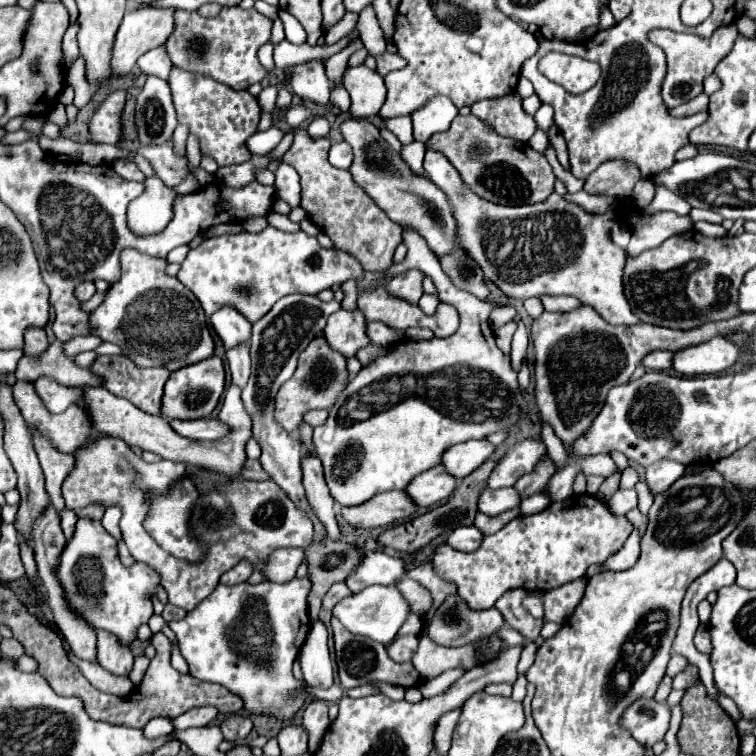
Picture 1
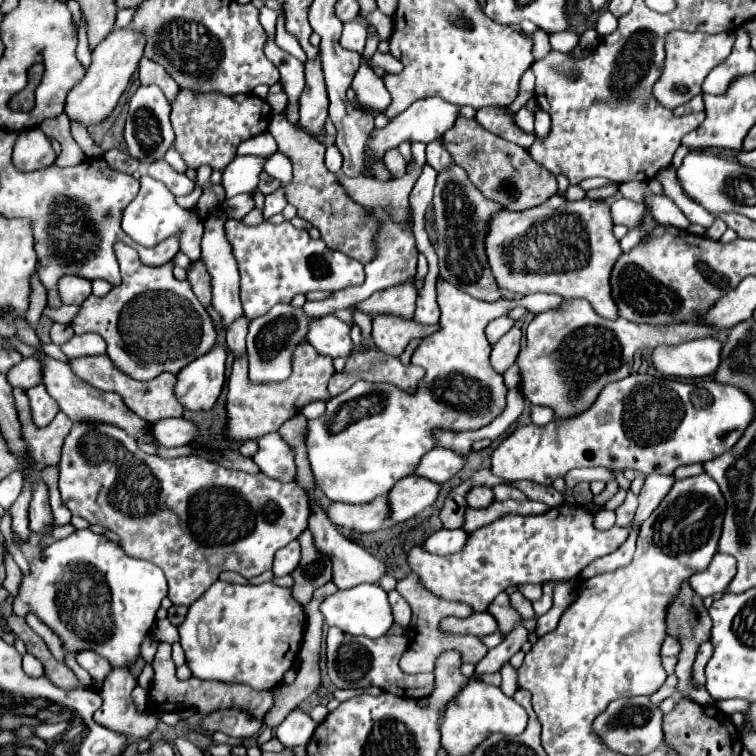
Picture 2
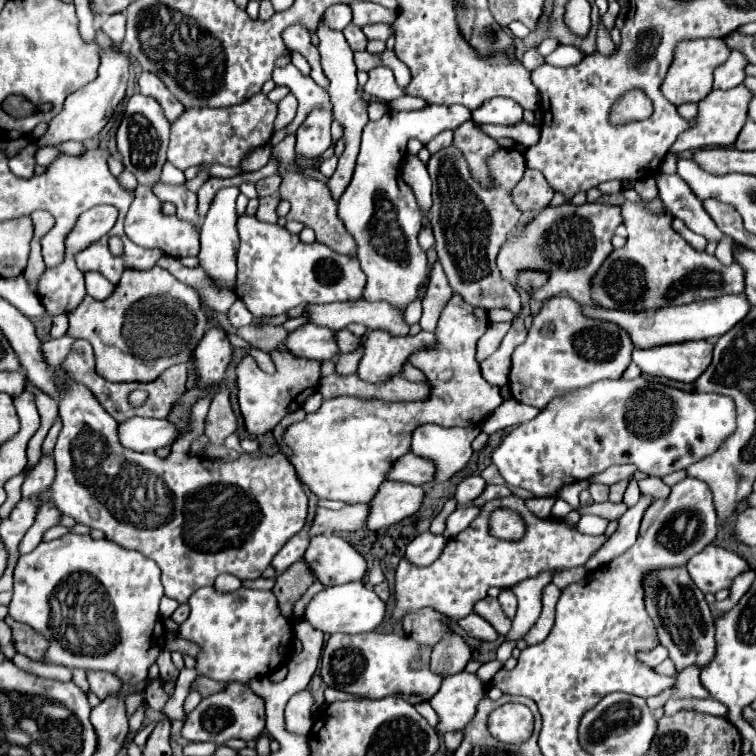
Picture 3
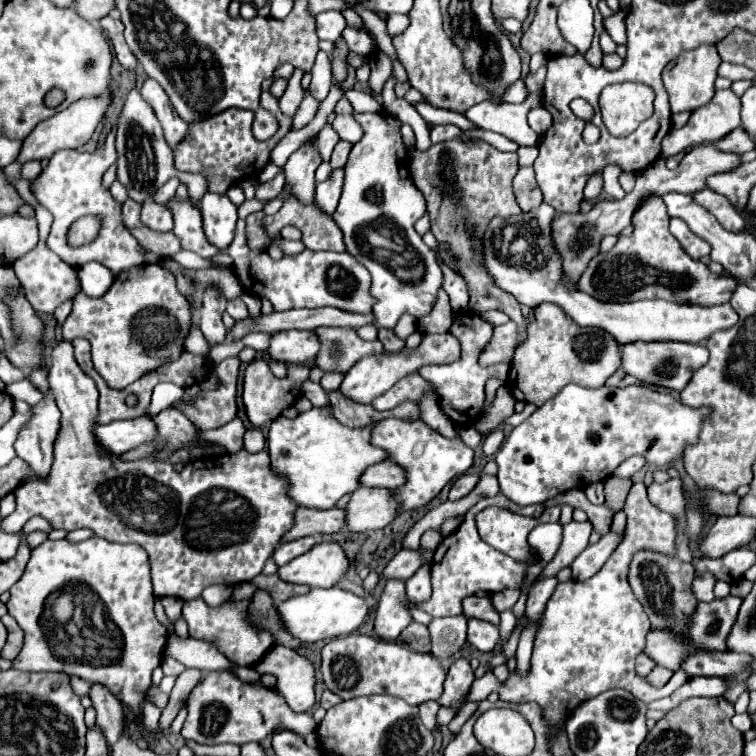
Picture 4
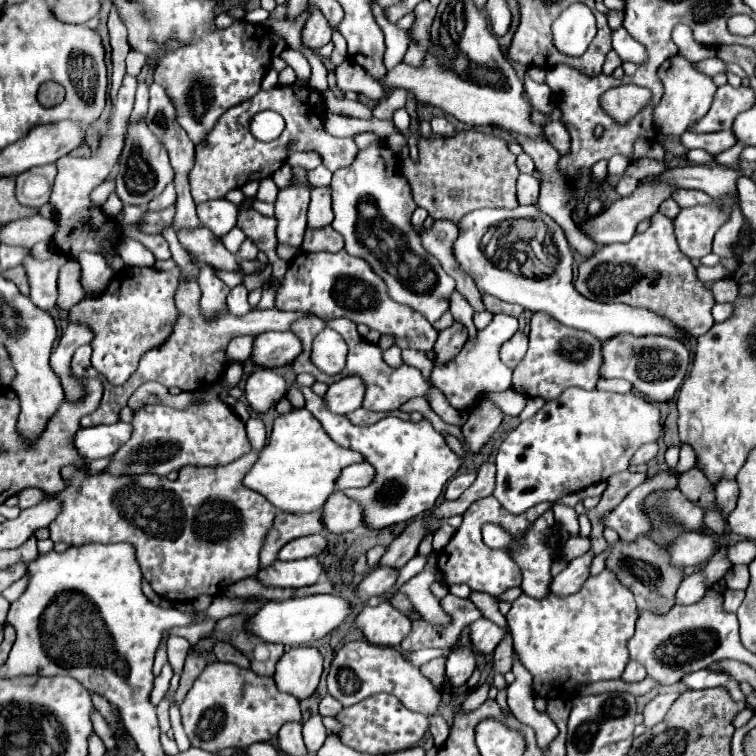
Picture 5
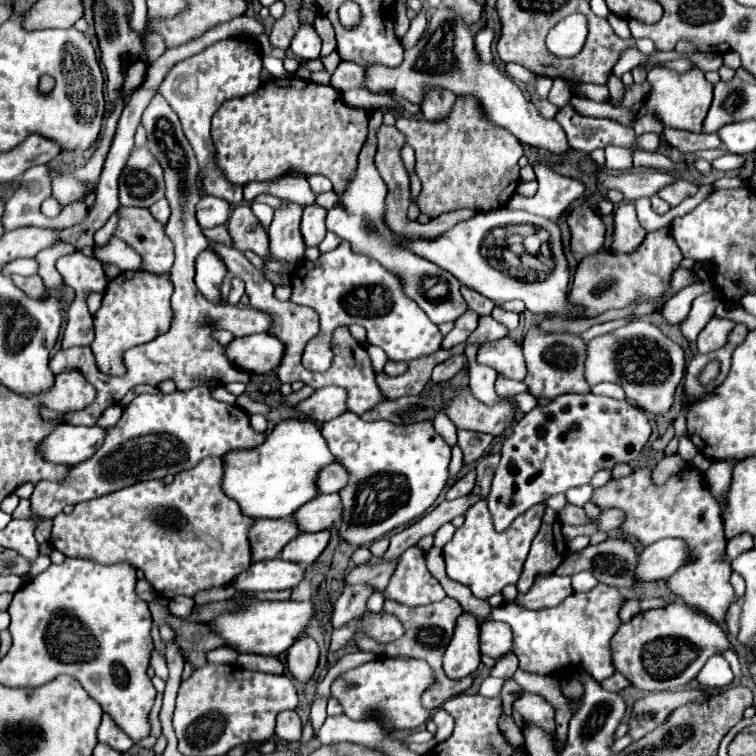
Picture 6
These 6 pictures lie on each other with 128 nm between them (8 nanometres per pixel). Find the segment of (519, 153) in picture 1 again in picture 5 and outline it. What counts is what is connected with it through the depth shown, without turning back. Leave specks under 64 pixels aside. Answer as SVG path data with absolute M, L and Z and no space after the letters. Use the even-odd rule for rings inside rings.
M520 174L516 188L518 188L518 202L520 204L536 204L538 202L540 184L532 174Z

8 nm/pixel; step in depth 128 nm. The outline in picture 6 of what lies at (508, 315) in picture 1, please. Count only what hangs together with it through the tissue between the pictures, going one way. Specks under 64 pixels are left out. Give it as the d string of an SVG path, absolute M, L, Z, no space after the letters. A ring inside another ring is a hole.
M510 336L482 344L478 350L478 362L486 364L486 366L494 368L496 372L500 372L508 378L514 378L514 380L522 380L524 372L526 372L522 348Z

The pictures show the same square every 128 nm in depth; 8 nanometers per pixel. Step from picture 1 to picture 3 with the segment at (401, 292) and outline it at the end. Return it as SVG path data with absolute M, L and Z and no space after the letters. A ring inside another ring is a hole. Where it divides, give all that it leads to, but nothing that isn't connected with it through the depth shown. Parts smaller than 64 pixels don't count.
M364 298L308 306L308 314L310 322L334 330L342 330L350 322L360 322L368 330L384 328L394 336L406 336L410 330L410 326L404 322L404 310L394 308L388 302L366 302Z

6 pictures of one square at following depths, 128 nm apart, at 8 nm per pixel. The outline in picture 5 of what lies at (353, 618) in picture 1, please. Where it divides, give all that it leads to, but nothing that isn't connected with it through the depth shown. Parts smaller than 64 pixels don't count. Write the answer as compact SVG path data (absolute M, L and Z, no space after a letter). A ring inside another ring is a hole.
M310 594L302 598L290 598L284 602L266 602L256 616L248 622L248 632L260 636L268 642L278 642L284 646L304 646L314 640L328 636L332 630L344 624L350 616L348 600L334 596L334 594Z

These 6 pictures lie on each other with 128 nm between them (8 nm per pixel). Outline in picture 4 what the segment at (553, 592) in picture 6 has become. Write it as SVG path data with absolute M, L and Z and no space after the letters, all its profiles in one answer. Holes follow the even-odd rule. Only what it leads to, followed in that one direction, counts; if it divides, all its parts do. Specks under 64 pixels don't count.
M608 530L596 544L588 544L586 550L580 552L580 556L570 566L572 578L586 580L592 574L596 574L604 566L604 562L612 556L612 552L618 548L622 538L624 538L624 534Z

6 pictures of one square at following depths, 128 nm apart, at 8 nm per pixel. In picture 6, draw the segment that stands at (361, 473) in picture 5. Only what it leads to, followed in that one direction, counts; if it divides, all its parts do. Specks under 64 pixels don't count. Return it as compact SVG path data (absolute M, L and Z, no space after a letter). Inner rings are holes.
M330 464L328 468L324 468L324 472L320 472L320 492L322 494L332 494L332 492L340 492L346 484L348 484L348 470L340 464Z

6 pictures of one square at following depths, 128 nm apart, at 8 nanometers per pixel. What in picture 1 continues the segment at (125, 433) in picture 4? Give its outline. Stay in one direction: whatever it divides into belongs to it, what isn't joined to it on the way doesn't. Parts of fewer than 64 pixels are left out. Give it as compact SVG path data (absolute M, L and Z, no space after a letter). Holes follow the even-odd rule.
M202 418L202 420L172 420L170 422L172 428L176 428L176 432L182 432L188 438L194 440L220 440L224 438L230 428L220 422L218 418Z

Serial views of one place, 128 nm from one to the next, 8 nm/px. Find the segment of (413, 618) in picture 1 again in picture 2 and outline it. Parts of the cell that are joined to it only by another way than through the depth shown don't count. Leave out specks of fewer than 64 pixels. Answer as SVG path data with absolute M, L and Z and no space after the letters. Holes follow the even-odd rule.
M394 590L394 592L388 592L388 600L390 602L390 605L392 607L392 610L394 610L394 622L400 626L400 628L408 628L408 624L410 624L410 606L408 606L408 602Z

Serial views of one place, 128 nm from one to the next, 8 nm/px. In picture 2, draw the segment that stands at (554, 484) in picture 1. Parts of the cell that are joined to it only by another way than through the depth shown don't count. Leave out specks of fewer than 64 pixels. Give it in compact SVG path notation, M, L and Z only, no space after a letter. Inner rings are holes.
M574 468L570 470L564 480L566 480L566 494L570 494L570 490L578 484L578 482L594 482L594 480L602 480L602 482L610 482L614 478L614 472L608 468Z

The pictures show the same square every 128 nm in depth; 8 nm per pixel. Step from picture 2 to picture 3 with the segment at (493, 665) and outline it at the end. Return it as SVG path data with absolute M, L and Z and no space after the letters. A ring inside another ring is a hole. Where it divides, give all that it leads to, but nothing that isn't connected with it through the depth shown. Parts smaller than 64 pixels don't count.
M544 572L536 578L528 578L512 586L512 592L518 598L518 612L512 620L512 628L506 634L506 640L518 642L532 628L532 624L536 622L542 610L542 590L550 580L552 580L552 572Z

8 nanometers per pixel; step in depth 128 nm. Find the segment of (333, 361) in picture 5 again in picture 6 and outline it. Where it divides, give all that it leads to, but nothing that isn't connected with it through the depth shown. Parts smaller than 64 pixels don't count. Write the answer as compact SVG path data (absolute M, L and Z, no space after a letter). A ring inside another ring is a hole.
M342 242L336 250L320 254L318 260L302 260L296 264L292 276L290 302L310 306L320 314L320 336L310 340L304 348L304 366L312 372L324 372L330 368L332 332L344 324L360 324L368 330L368 344L384 348L390 360L416 360L424 354L440 350L442 334L436 324L428 320L414 300L408 300L400 292L400 284L392 272L380 262L364 254L354 254L348 242Z

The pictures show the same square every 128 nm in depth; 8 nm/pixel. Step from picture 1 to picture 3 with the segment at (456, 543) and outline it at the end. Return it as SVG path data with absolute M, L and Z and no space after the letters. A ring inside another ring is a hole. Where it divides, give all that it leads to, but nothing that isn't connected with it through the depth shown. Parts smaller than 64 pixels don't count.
M426 532L426 534L416 536L416 538L408 544L404 556L408 556L408 560L412 560L414 564L424 564L424 566L428 566L428 564L432 564L432 562L442 554L446 542L448 542L448 540L446 540L444 536L436 536L436 534L432 534L432 532Z

